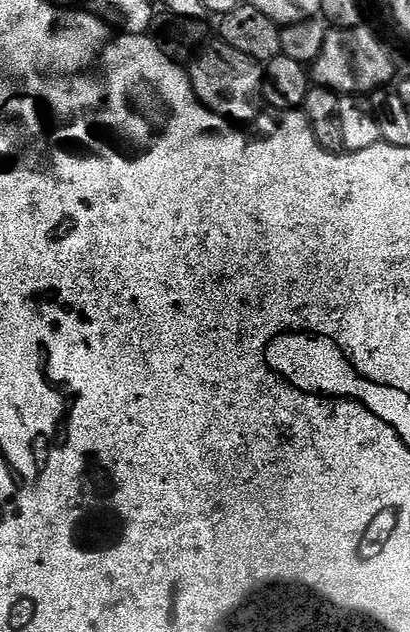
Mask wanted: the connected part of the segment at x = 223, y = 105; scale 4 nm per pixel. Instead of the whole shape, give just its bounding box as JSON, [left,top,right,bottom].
[187,39,263,123]

